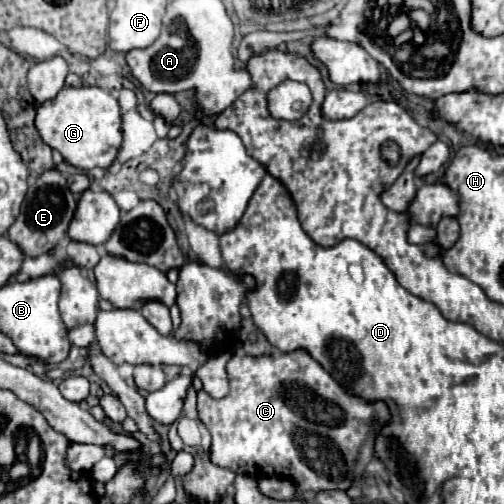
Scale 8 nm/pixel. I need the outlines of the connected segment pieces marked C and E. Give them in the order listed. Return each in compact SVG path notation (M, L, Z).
M294 350L280 356L232 356L228 366L230 392L216 400L206 392L198 392L198 418L212 434L210 462L228 468L236 474L254 476L282 476L296 482L302 492L320 490L346 490L358 484L354 476L354 462L360 446L372 430L374 412L388 412L384 402L368 404L356 396L350 396L336 380L306 352Z
M46 170L36 178L36 184L30 186L22 202L20 216L8 230L8 238L14 240L18 248L22 248L24 256L40 256L50 248L54 248L66 236L74 208L76 208L76 198L68 190L66 178L58 170Z

